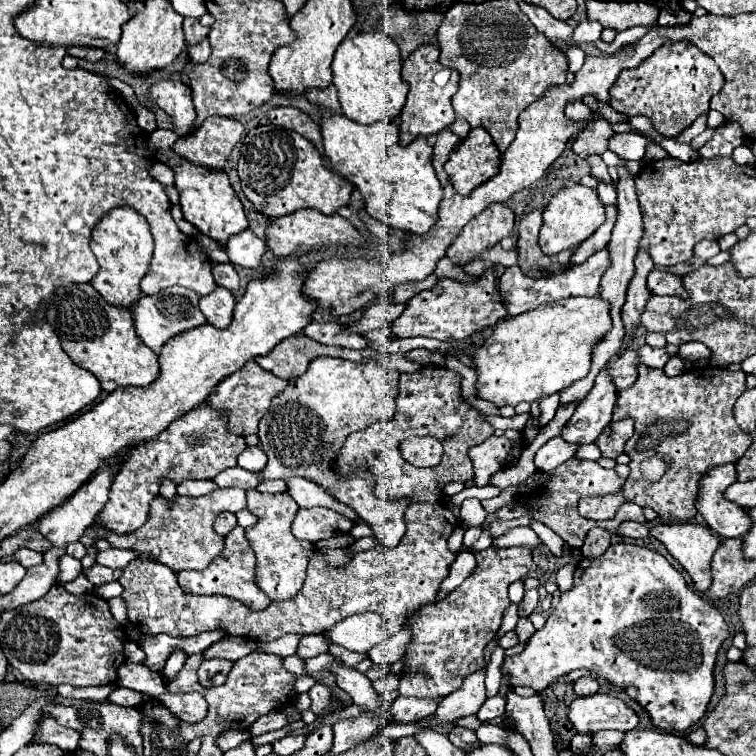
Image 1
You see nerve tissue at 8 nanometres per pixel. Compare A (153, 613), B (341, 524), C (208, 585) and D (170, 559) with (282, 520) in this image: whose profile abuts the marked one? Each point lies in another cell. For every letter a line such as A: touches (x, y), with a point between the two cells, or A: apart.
A: touches (303, 584)
B: touches (295, 535)
C: touches (255, 567)
D: touches (246, 499)

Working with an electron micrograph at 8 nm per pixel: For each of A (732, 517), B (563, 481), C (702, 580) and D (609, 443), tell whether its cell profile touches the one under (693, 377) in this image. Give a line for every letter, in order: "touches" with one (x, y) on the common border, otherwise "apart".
A: touches (703, 478)
B: touches (603, 495)
C: touches (676, 522)
D: touches (633, 429)

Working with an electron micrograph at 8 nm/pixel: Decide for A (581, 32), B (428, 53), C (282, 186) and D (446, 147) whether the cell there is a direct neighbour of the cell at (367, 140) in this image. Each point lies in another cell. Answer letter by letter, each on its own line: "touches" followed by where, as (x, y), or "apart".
A: apart
B: touches (411, 140)
C: touches (342, 175)
D: touches (434, 169)

